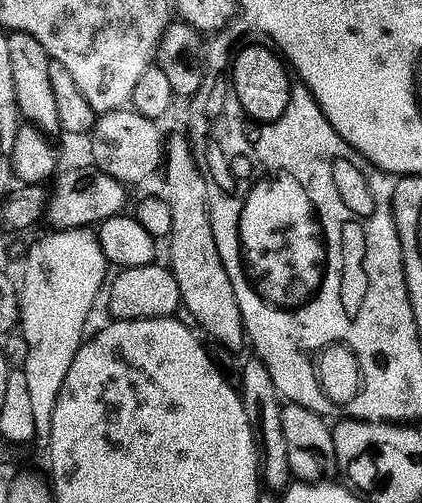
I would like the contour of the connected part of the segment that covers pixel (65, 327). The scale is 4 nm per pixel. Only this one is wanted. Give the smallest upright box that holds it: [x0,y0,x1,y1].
[19,229,109,448]

